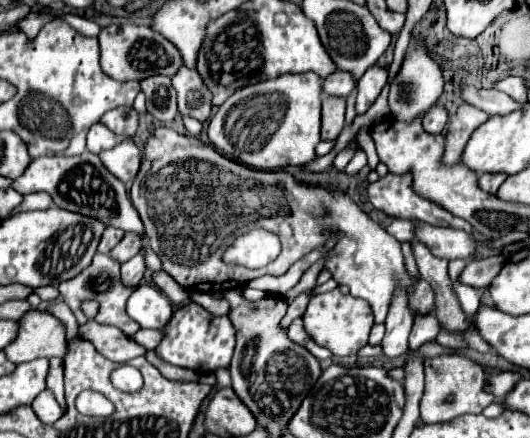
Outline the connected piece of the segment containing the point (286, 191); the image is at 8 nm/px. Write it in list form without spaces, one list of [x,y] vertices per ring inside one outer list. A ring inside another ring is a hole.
[[[158,127],[146,139],[146,145],[142,151],[142,165],[130,187],[130,199],[136,211],[142,213],[142,223],[144,223],[148,245],[160,257],[164,271],[184,289],[196,289],[196,291],[214,295],[226,289],[242,287],[250,279],[262,277],[266,273],[284,275],[304,255],[308,255],[314,249],[324,247],[328,239],[336,239],[336,245],[330,251],[326,251],[326,255],[322,257],[324,269],[332,273],[338,285],[346,285],[354,297],[362,297],[370,303],[376,323],[384,323],[394,287],[404,285],[406,289],[410,289],[410,277],[406,275],[406,269],[404,269],[400,241],[392,237],[386,229],[382,229],[378,223],[374,223],[352,201],[348,193],[298,181],[292,173],[284,169],[260,171],[260,169],[246,167],[238,161],[224,157],[212,145],[202,143],[196,137],[176,133],[166,127]],[[258,227],[270,233],[276,233],[280,237],[282,253],[276,257],[276,261],[272,261],[264,269],[248,269],[242,265],[226,263],[224,253],[234,243],[234,239]]]

